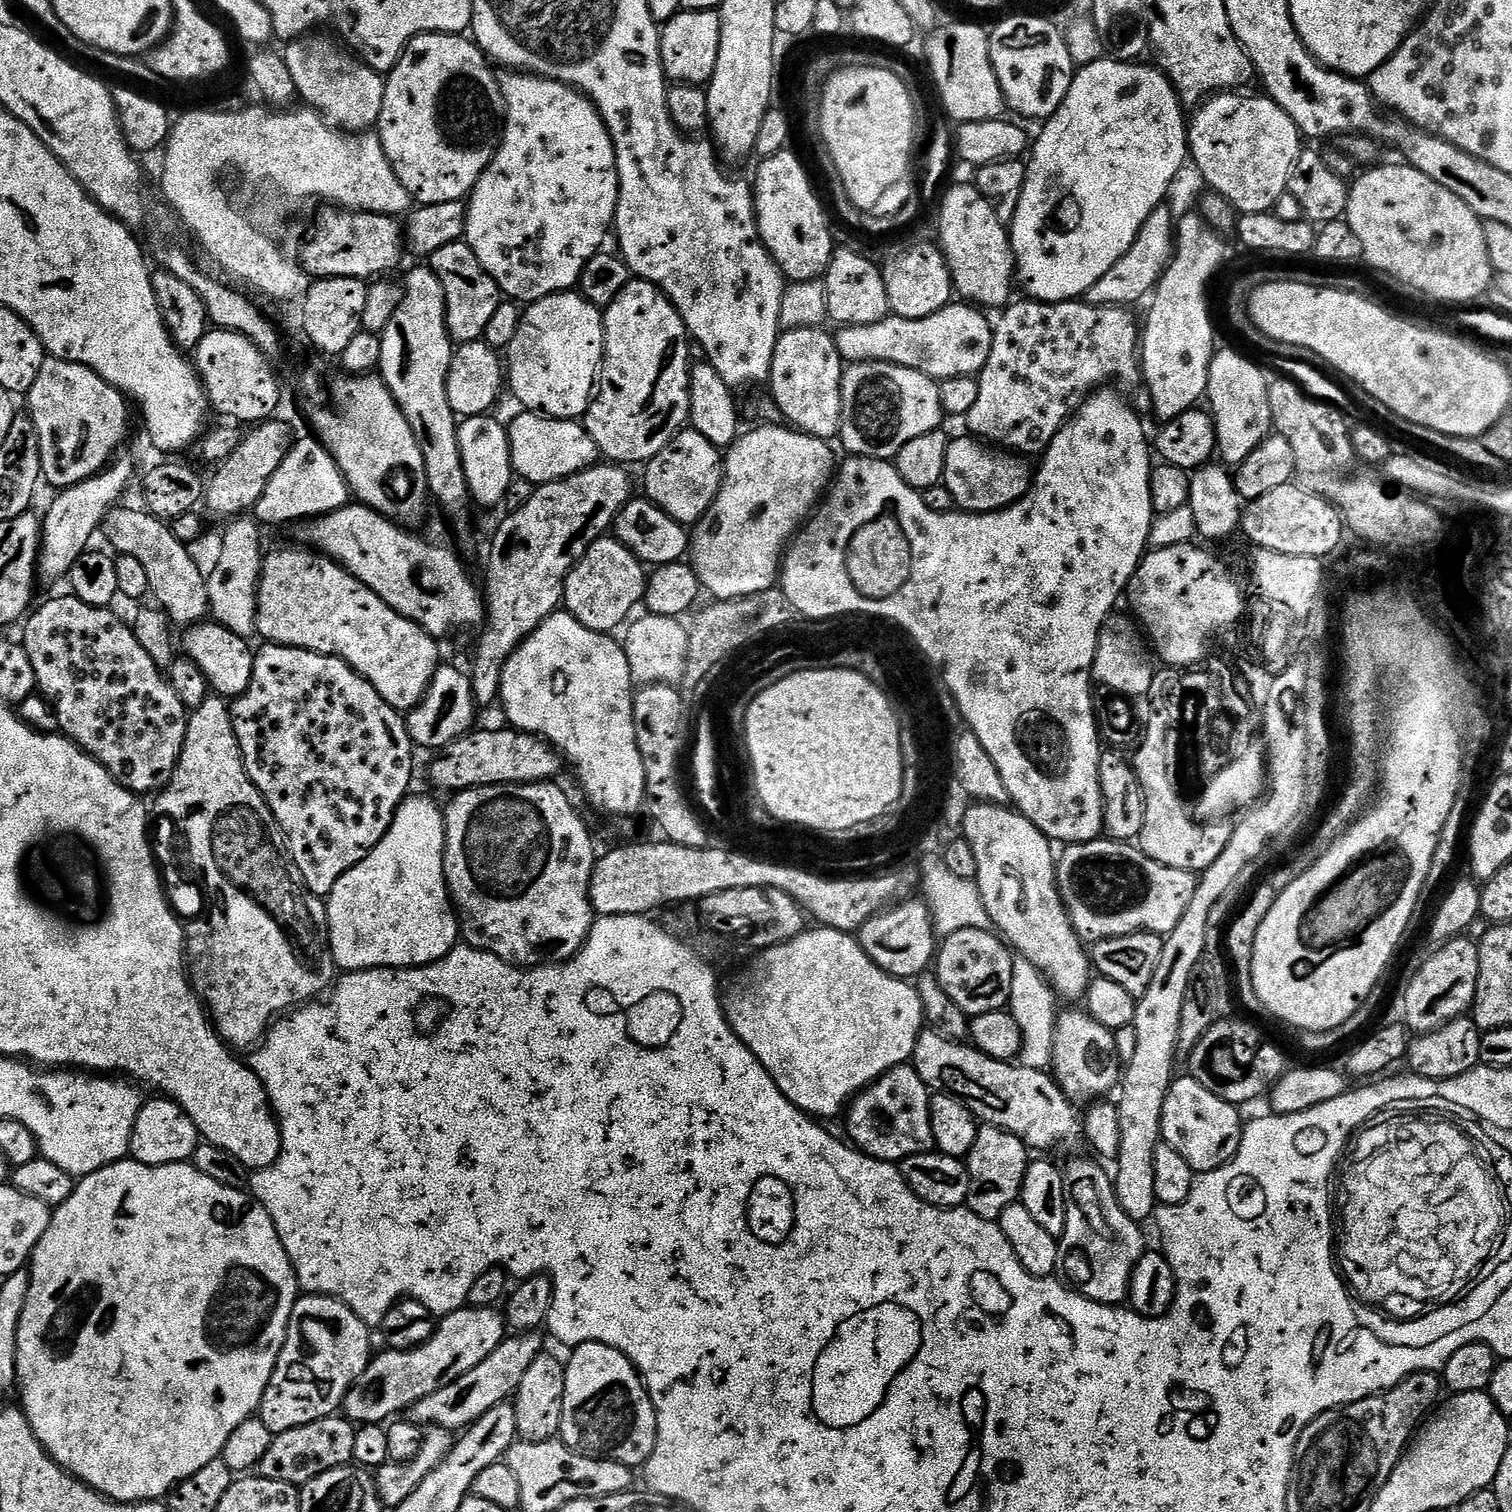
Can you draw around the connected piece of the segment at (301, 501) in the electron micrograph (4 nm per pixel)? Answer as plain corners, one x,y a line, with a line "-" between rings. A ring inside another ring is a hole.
308,434
305,440
297,439
293,443
282,466
278,466
278,470
274,470
273,476
270,477
270,482
266,482
266,490
262,490
262,498
258,498
254,516
264,526
295,525
297,522
307,522
343,508
349,500
348,483
342,470
338,468
338,462
334,462
334,458
315,435

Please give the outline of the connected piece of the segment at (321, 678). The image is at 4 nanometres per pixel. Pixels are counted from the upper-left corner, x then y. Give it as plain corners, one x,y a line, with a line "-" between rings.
265,643
264,648
257,647
254,652
254,674
250,678
250,686
241,696
235,697
231,701
230,711
232,713
232,725
234,734
238,738
240,753
243,756
244,769
254,786
264,796
268,809
274,814
278,822
280,832
288,844
288,852
292,856
294,866
300,868
300,873
304,879
304,884
315,896
326,898
332,893
332,888
358,862
362,862
382,842
382,838
390,830
394,814
398,806
402,803
405,796
409,795
412,784
412,752
414,745
405,717
397,712
395,708
370,686
370,682
365,676
359,676
358,673
340,659
339,656
327,656
311,652
305,648
291,648
281,644

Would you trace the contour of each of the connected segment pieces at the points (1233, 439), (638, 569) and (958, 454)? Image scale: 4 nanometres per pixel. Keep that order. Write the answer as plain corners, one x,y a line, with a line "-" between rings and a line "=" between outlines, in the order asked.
1221,347
1212,357
1206,404
1212,421
1216,423
1216,450
1225,465
1238,466
1246,462
1246,458
1250,458
1273,431
1269,383
1269,377
1264,377
1263,370
1254,361
1247,360
1232,348
=
605,534
592,543
590,550
586,550
586,554
582,554
580,561
570,570
564,583
563,611
578,618
578,622
590,630
615,633
615,628
620,623
623,625
636,607
641,607
648,578
645,564
622,546
620,540
=
963,434
957,438
949,439
946,452
946,466
944,467
943,483
954,494
957,509
969,512
998,512
1002,508
1009,508
1017,504
1032,488
1033,469
1028,469
1029,461
1007,450
996,446
989,446
971,435

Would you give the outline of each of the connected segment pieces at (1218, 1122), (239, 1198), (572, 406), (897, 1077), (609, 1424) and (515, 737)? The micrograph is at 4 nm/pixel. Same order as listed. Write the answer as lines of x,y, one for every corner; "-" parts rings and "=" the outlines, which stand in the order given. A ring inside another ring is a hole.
1181,1075
1173,1079
1166,1102
1162,1102
1161,1141
1174,1146
1174,1150
1178,1150
1178,1154
1190,1162
1193,1173
1218,1170
1236,1157
1244,1140
1245,1121
1240,1120
1240,1112
1237,1105
1224,1101
1192,1075
=
125,1158
117,1164
106,1166
94,1174
83,1177
77,1183
76,1189
70,1194
66,1202
55,1205
52,1213
52,1221
42,1234
38,1246
32,1251
30,1257
30,1271
32,1281
30,1282
30,1294
26,1294
26,1306
22,1310
22,1322
18,1324
18,1400
19,1407
24,1409
26,1418
42,1446
74,1478
78,1478
84,1484
88,1484
96,1492
100,1492
109,1500
116,1501
117,1504
142,1504
145,1502
160,1502
167,1497
176,1485
181,1484
186,1478
198,1474
202,1466
210,1462
221,1459
226,1442
230,1439
230,1434
242,1426
242,1422
253,1419
257,1415
262,1398
266,1394
266,1386
276,1369
276,1363
280,1357
282,1346
286,1342
288,1333
288,1323
290,1314
294,1310
296,1301
301,1295
300,1283
296,1281
296,1271
282,1246
282,1238
278,1238
278,1230
274,1230
274,1222
270,1214
260,1205
259,1200
247,1191
230,1186
222,1186
222,1182
214,1182
214,1178
206,1178
190,1162
183,1164
163,1164
162,1166
150,1166
149,1164
139,1164
137,1160
=
579,291
555,292
553,296
531,301
523,309
517,333
506,349
506,368
510,373
506,384
510,392
512,388
521,409
538,412
554,420
576,420
583,417
592,405
603,363
604,312
581,296
=
911,1066
892,1068
880,1080
873,1082
864,1089
859,1096
851,1101
847,1109
848,1136
855,1147
876,1160
899,1162
917,1156
920,1152
927,1152
933,1147
932,1143
932,1096
930,1089
922,1082
922,1078
=
581,1344
571,1355
564,1370
566,1390
559,1439
584,1456
622,1462
633,1470
639,1469
648,1461
656,1445
656,1411
639,1372
622,1353
605,1344
=
503,726
504,728
496,728
493,732
476,732
477,730
469,731
463,736
459,736
454,742
450,742
444,748
439,749
435,753
436,761
432,764
432,784
436,788
441,788
447,794
459,794
468,791
470,788
485,788
491,784
543,784
556,778
560,772
560,764
562,765
562,757
555,748
546,740
540,739
538,736
531,736
528,732
518,732
511,727

